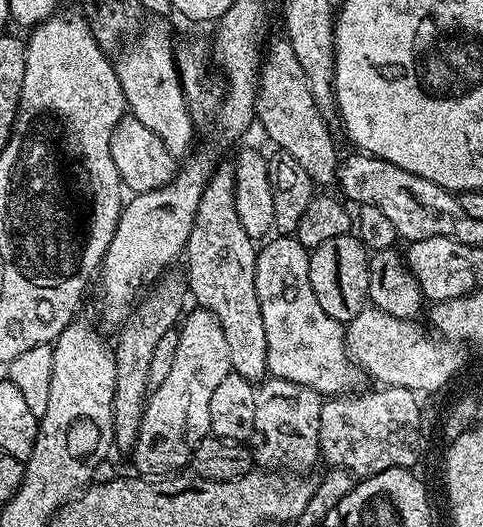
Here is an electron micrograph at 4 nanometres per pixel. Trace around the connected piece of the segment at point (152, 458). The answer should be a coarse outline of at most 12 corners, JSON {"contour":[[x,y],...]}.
{"contour":[[197,307],[150,392],[133,465],[160,479],[210,436],[232,370],[225,327]]}

